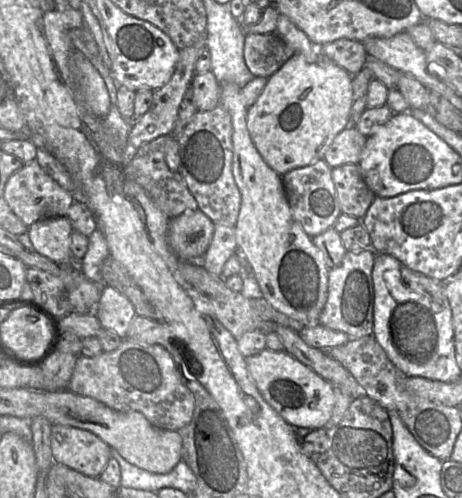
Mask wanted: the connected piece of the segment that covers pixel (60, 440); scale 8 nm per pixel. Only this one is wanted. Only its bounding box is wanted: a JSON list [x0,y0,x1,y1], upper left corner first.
[51,426,112,477]

